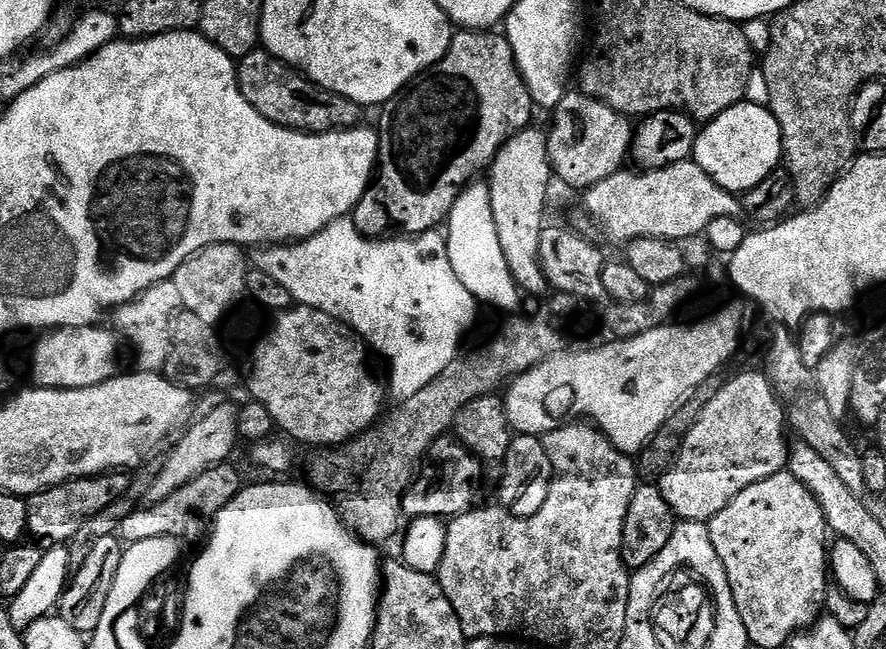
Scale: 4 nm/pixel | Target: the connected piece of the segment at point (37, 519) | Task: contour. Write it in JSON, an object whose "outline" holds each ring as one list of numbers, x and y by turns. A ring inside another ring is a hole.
{"outline":[[109,470,98,476,81,476,65,484,54,484,27,497,27,535,41,546,64,546,69,543,90,518,101,514,112,502,124,496,128,490,130,476,124,470]]}

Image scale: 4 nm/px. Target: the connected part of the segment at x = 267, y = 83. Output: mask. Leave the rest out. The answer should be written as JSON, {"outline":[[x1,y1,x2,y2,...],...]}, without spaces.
{"outline":[[257,50,239,57,236,77,242,98,246,98,246,102,250,102,250,106,262,114,262,118,292,132,341,132,361,123,361,105,350,98,342,98,342,94,319,88,313,80,289,64,283,64,277,56,270,55,266,50]]}

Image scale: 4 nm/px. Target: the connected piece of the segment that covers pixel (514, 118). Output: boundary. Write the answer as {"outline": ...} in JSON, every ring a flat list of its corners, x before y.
{"outline":[[460,30,453,35,450,50,439,62,411,80,383,105,378,123,380,154,378,175,356,203,350,219,363,236,384,238,395,228,410,236,439,229,465,187,483,177,499,150,512,136,533,123,532,95,516,65,507,35,496,30]]}

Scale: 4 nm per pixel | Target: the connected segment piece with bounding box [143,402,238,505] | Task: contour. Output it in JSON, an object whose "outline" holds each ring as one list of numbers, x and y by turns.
{"outline":[[225,402,218,410,213,410,209,415,197,419,194,423,196,425,173,446,172,453,168,452,165,455,162,472,150,486,150,490,146,491,143,503,149,505,162,502,170,498,174,490,186,486,196,476,227,465,224,463,231,458,232,451,236,448,236,440,238,441,237,411,236,404]]}

